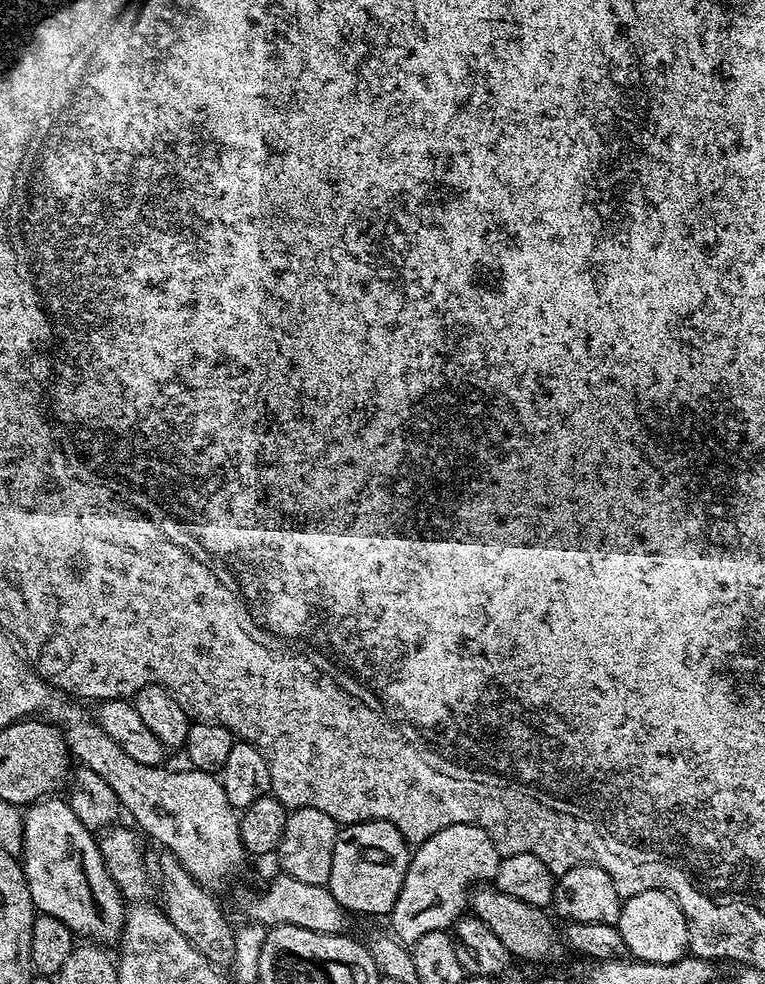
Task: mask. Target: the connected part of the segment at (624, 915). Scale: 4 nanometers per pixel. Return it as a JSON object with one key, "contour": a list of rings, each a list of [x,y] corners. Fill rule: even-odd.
{"contour":[[[660,888],[642,890],[642,894],[627,897],[620,905],[620,917],[615,924],[626,942],[628,956],[643,964],[669,964],[678,962],[690,952],[690,929],[680,903],[668,892]]]}

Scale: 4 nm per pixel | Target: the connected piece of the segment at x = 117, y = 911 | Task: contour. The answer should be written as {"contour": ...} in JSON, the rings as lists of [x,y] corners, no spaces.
{"contour":[[[64,798],[37,800],[36,803],[27,805],[23,817],[22,863],[26,882],[30,886],[30,898],[37,913],[58,918],[58,922],[65,924],[77,937],[87,938],[101,946],[115,945],[123,933],[126,901],[102,862],[97,837],[89,828],[82,826],[82,822],[78,822],[78,814],[74,814],[74,810]]]}

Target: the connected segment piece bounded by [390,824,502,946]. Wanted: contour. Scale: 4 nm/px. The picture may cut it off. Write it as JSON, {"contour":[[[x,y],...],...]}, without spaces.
{"contour":[[[473,824],[446,826],[430,839],[423,840],[412,852],[406,882],[402,882],[398,902],[392,907],[391,935],[401,944],[411,946],[422,934],[451,929],[465,915],[474,886],[495,881],[501,859],[490,834]]]}

